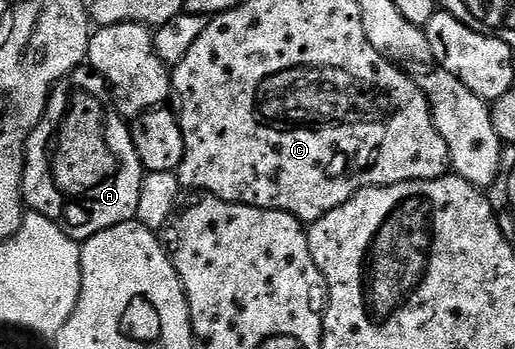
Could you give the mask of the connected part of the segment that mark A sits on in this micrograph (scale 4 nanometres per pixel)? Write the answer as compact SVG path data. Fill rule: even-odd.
M80 68L66 74L60 82L56 82L52 86L51 95L47 97L47 107L43 113L43 119L35 125L35 131L31 133L27 141L27 153L23 164L23 200L28 211L53 220L71 238L86 240L92 238L97 232L105 232L109 228L119 226L122 222L129 222L135 218L137 200L141 200L141 184L144 173L141 160L137 156L137 148L131 143L131 128L128 119L115 109L105 79L90 68Z

